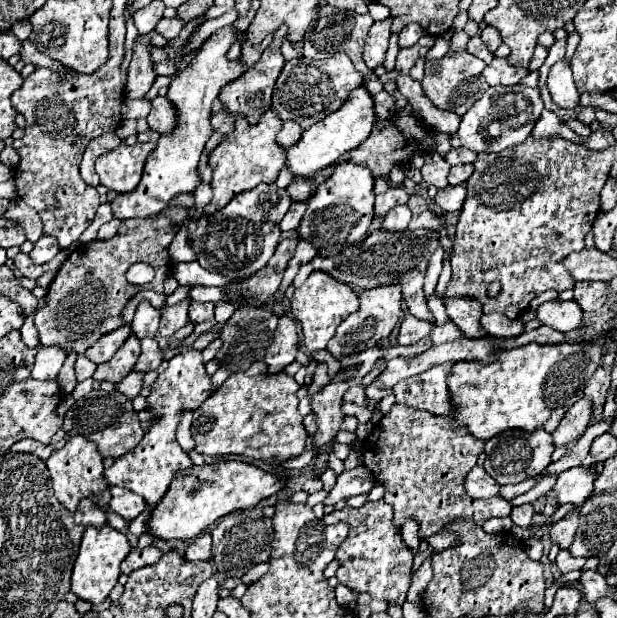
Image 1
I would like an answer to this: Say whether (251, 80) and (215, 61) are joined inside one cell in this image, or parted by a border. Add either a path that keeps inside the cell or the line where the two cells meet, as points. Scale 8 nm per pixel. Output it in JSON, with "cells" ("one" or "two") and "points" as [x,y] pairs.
{"cells":"two","points":[[218,99],[221,90],[229,82],[239,78],[246,70]]}

